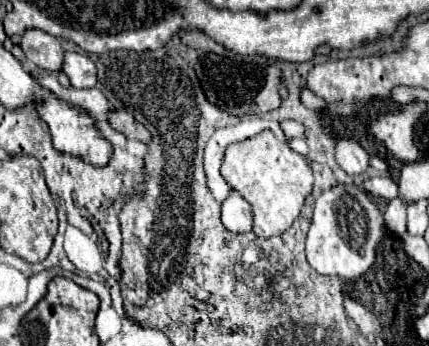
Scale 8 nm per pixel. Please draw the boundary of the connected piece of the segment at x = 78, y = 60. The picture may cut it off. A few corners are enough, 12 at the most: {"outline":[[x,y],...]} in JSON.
{"outline":[[65,52],[61,68],[75,88],[93,88],[89,56]]}

